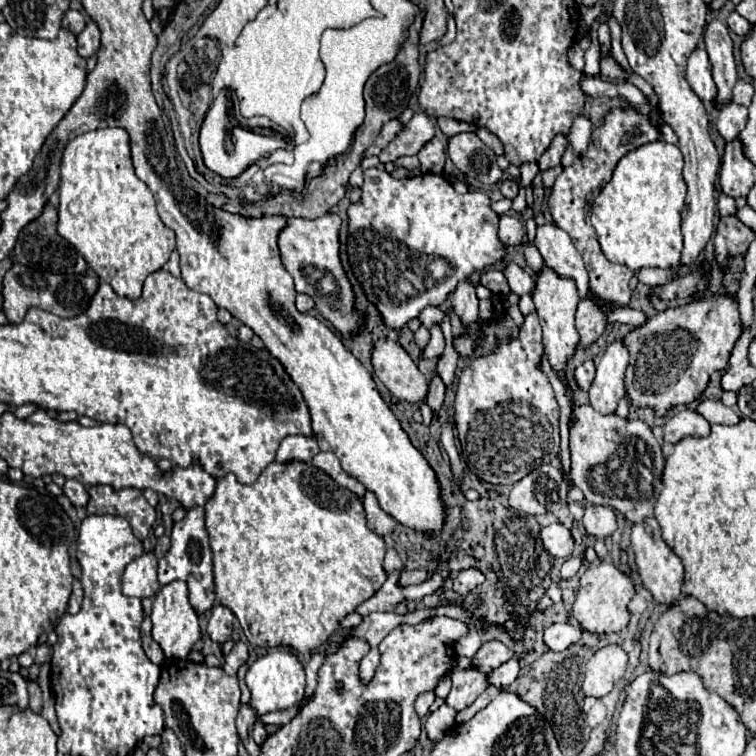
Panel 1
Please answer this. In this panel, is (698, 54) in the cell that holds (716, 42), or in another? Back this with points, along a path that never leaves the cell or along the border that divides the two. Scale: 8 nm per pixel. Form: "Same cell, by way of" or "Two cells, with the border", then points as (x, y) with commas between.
Two cells, with the border (705, 48), (709, 56), (709, 61), (712, 65), (712, 76), (713, 81), (715, 81), (716, 85), (716, 97), (712, 103)

